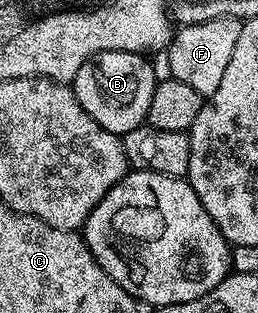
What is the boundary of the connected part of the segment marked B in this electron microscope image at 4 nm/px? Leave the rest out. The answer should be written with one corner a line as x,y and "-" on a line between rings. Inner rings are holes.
106,50
91,55
81,64
73,89
81,108
85,108
85,112
89,112
89,116
97,120
101,128
122,136
146,123
157,75
145,59
143,54

